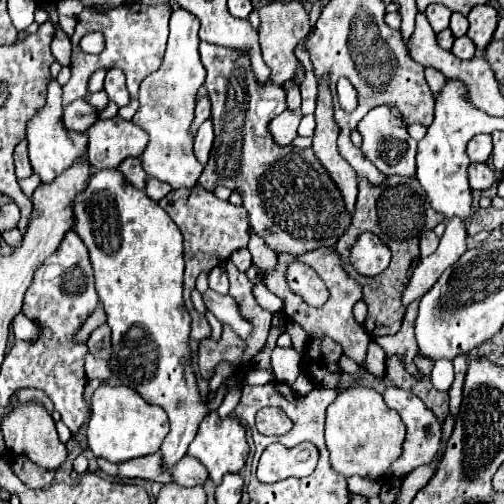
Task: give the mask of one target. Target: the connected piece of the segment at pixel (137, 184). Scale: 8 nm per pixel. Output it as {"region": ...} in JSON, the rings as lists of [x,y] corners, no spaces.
{"region":[[[126,158],[126,160],[118,166],[118,170],[122,172],[122,176],[124,176],[130,184],[134,184],[134,188],[144,190],[148,176],[142,172],[142,162],[140,162],[140,158]]]}

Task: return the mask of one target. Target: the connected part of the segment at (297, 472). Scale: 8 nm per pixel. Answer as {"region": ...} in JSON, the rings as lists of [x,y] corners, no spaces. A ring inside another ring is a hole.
{"region":[[[304,442],[294,448],[282,444],[270,444],[258,462],[260,482],[280,482],[284,478],[304,478],[308,476],[318,460],[318,450],[314,444]]]}

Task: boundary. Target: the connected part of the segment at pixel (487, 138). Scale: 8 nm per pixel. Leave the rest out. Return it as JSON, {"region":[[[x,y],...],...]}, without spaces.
{"region":[[[478,134],[468,142],[468,158],[472,162],[486,162],[486,158],[492,154],[492,136],[490,134]]]}

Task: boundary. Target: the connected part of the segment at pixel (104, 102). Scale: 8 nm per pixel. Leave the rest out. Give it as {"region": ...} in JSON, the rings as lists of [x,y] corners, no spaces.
{"region":[[[104,90],[90,94],[86,100],[88,100],[88,104],[96,110],[96,114],[100,114],[100,112],[108,106],[108,96],[106,96],[106,92],[104,92]]]}

